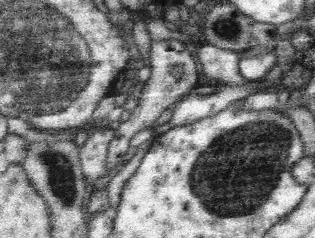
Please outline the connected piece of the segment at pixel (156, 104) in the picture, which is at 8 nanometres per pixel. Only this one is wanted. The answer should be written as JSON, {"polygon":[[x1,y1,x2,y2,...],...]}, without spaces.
{"polygon":[[157,39,153,41,151,48,151,68,152,75,143,88,140,96,139,106,133,110,132,116,125,121,116,130,117,134,111,143,110,148,110,164,108,164,108,172,117,166,123,156,131,150,132,139,142,130,152,128,157,125,157,118,161,118,163,112,169,110,169,106,181,102,187,96,192,94,193,88,197,86,201,74,199,74,199,64,195,62,193,54,187,51,187,46,181,40,177,39]]}

